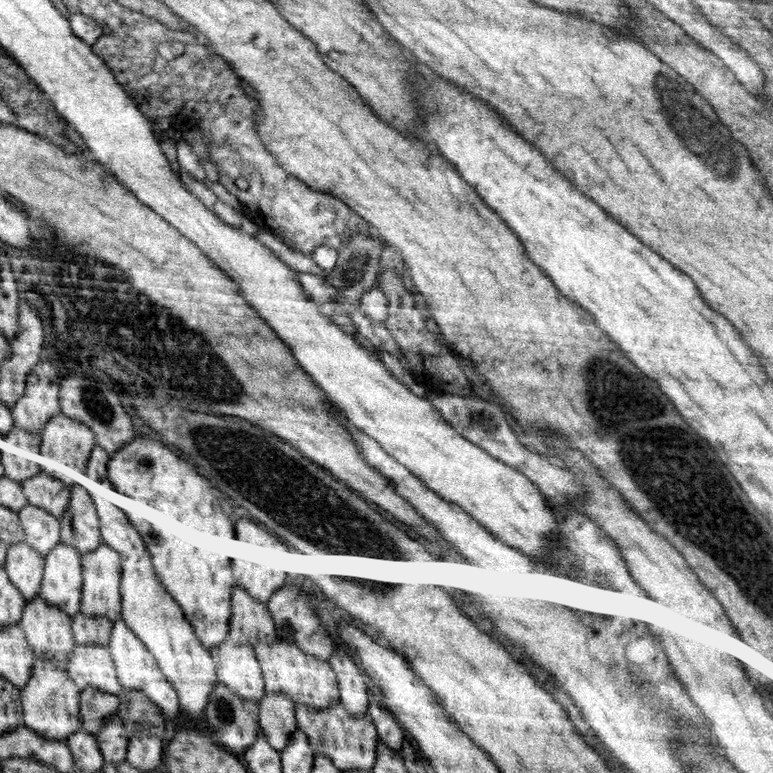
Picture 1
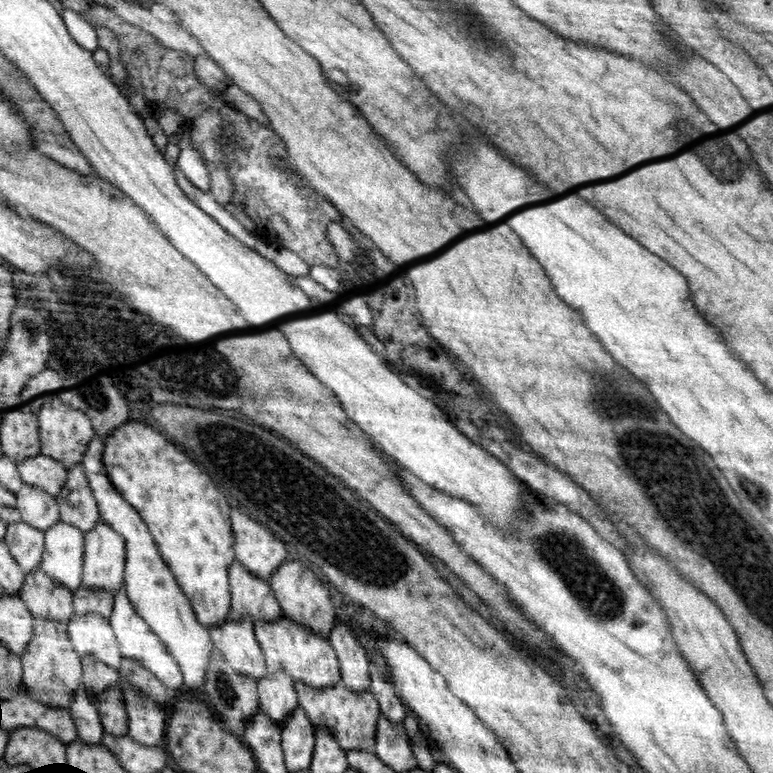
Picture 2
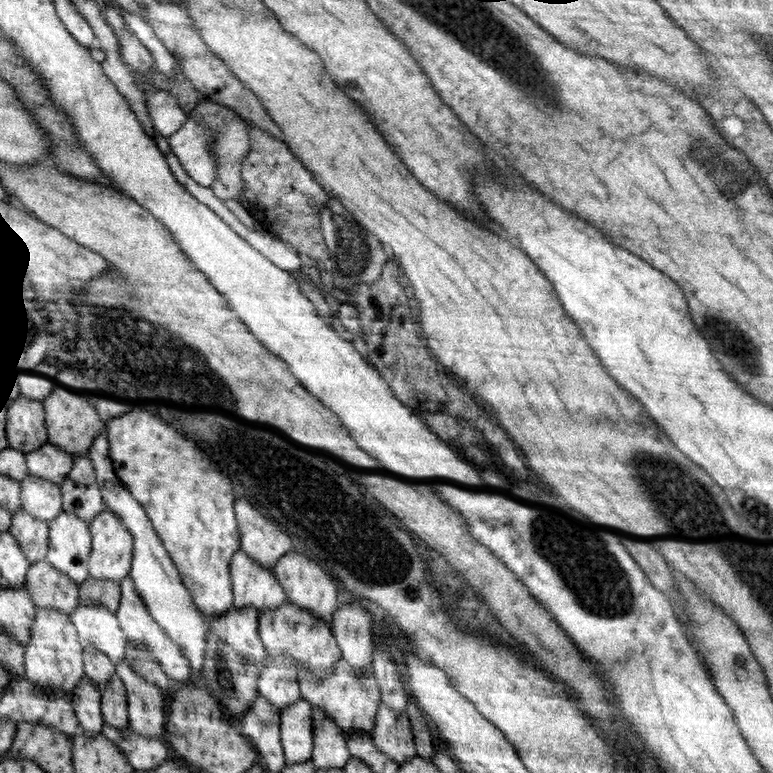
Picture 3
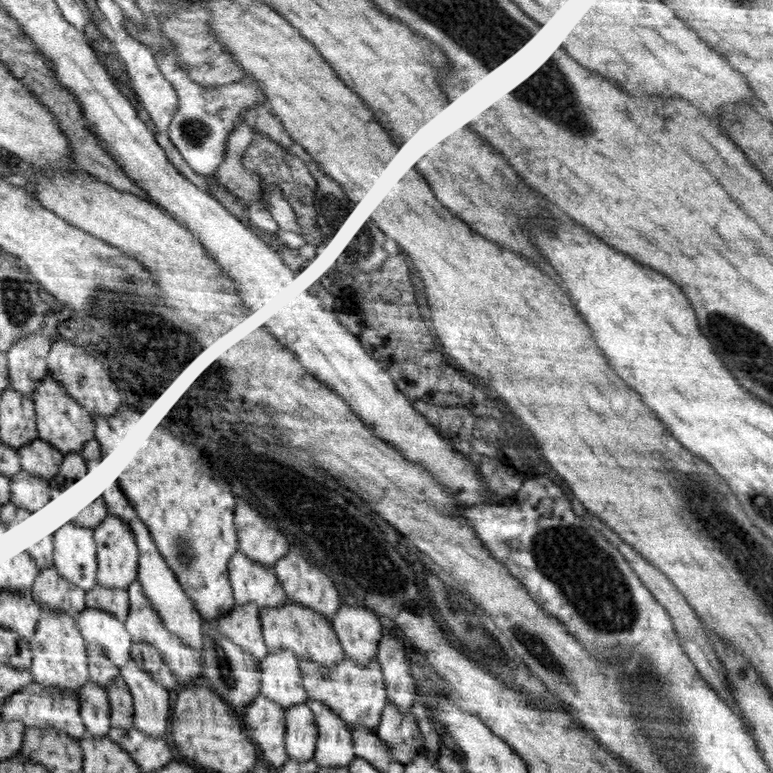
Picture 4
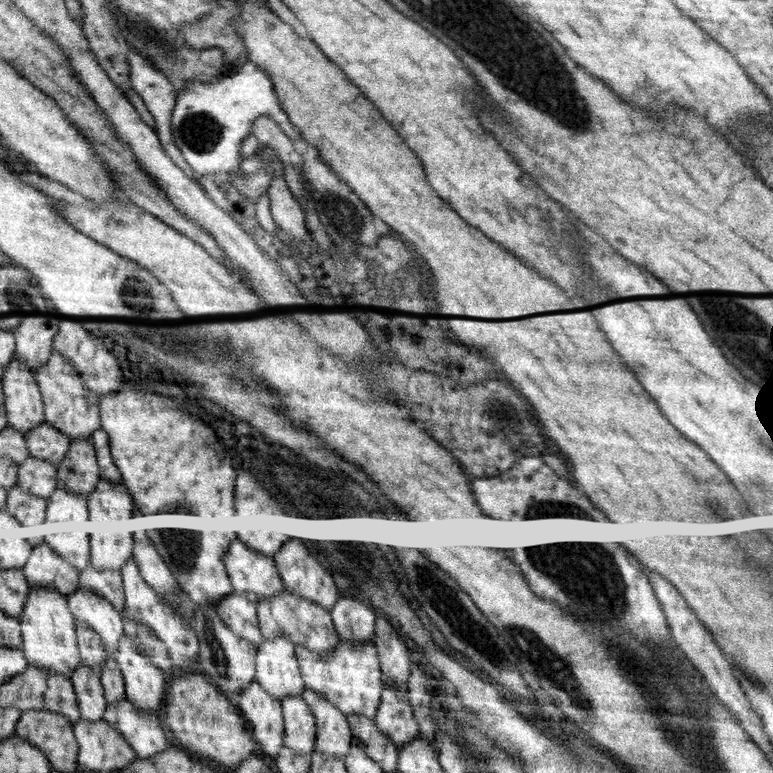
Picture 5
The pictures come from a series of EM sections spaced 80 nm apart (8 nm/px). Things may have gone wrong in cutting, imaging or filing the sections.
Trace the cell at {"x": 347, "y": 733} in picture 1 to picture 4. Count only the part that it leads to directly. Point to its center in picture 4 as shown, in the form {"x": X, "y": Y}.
{"x": 358, "y": 693}

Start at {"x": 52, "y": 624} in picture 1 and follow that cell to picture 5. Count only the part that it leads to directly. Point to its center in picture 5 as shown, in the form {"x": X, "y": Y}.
{"x": 45, "y": 569}

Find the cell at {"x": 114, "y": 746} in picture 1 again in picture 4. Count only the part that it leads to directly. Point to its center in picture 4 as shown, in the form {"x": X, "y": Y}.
{"x": 122, "y": 710}

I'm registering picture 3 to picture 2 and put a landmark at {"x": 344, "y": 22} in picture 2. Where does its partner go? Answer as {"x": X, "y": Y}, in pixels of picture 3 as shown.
{"x": 342, "y": 19}

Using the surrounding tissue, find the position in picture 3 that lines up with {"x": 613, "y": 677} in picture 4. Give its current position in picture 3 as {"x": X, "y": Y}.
{"x": 608, "y": 664}

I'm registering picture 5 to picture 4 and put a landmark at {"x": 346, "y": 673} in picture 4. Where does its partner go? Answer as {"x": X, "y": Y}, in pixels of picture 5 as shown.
{"x": 342, "y": 673}

